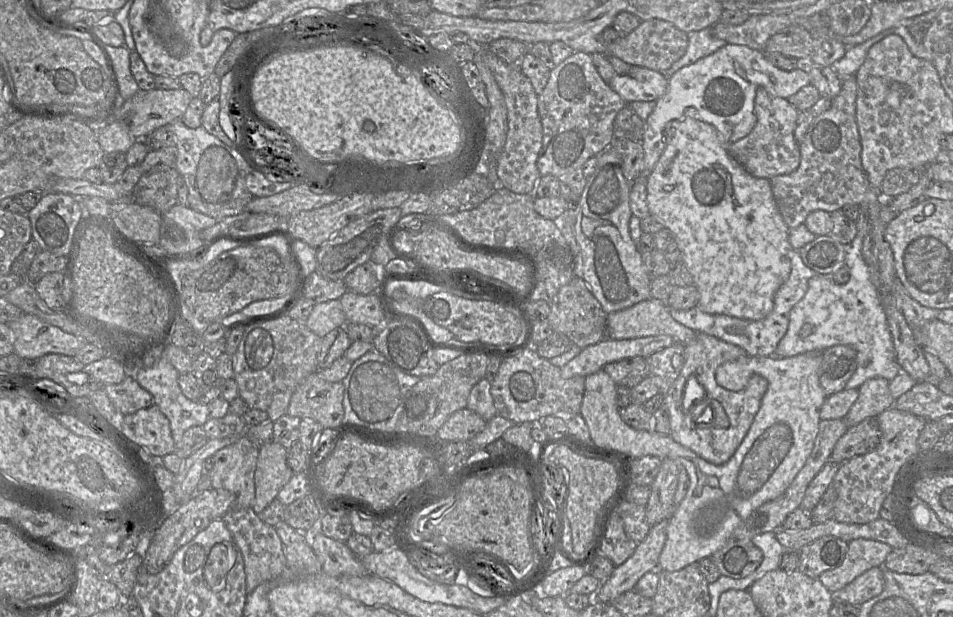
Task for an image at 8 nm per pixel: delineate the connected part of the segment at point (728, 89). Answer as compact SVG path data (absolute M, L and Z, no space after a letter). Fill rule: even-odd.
M727 44L683 67L668 77L666 93L656 101L654 110L645 121L640 177L648 178L683 118L695 117L711 124L720 133L723 143L731 145L747 136L756 124L754 106L758 87L763 87L772 96L787 99L810 83L807 64L792 71L781 70L768 60L764 51L743 45Z

